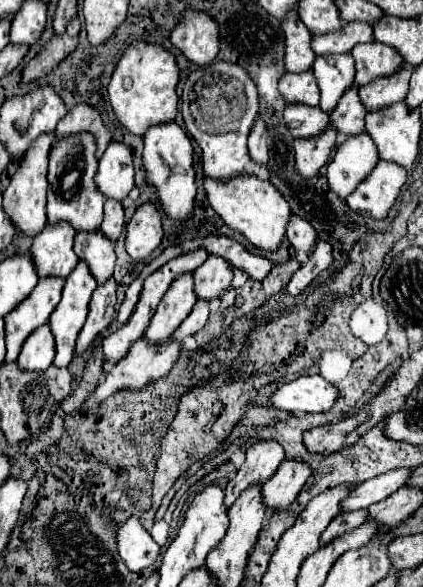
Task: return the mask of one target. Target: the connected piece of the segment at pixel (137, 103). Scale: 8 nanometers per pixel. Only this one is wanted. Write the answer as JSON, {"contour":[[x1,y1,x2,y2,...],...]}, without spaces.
{"contour":[[134,40,118,60,108,84,108,96,116,118,138,136,142,136,150,126,172,122,178,112,178,72,176,58,170,50,160,44]]}

